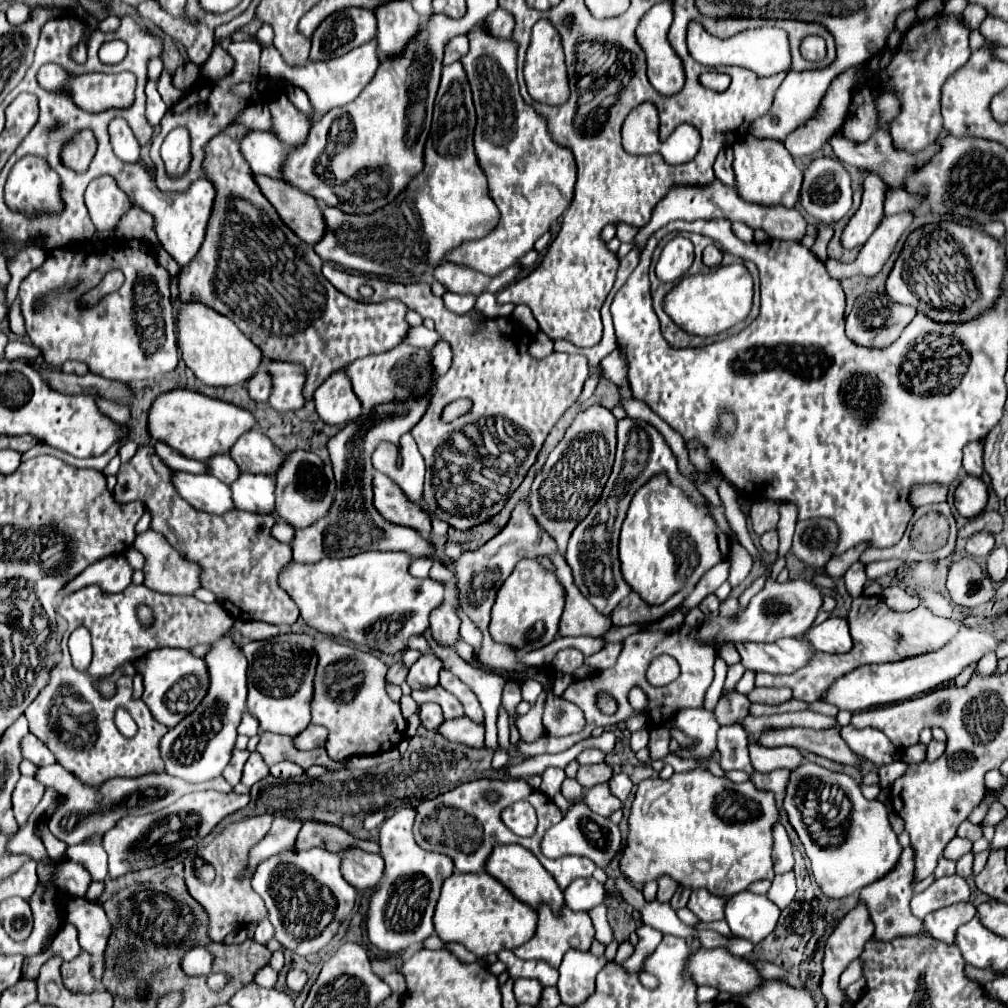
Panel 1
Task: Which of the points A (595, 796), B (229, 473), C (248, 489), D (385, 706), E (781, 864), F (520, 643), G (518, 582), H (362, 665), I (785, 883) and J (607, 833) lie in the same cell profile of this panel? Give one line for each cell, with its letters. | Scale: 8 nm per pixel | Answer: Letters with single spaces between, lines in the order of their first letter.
A
B
C
D H
E
F G
I
J

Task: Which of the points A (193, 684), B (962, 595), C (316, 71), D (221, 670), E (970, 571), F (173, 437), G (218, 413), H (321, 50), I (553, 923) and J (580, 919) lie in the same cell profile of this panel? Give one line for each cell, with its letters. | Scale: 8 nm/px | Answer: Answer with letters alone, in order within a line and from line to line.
A
B E
C
D
F G
H
I J

